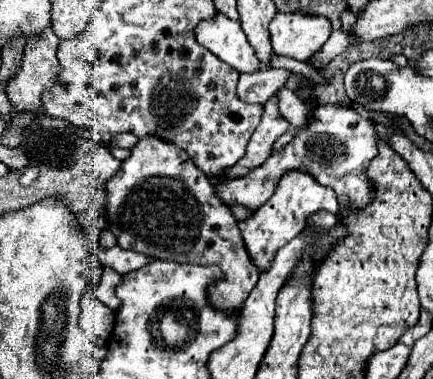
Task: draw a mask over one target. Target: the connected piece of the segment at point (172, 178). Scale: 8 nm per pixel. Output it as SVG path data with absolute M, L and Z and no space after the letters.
M157 137L139 139L139 143L131 149L131 155L121 163L119 173L105 183L103 213L107 229L117 237L117 245L121 249L147 253L153 259L165 261L185 261L199 265L217 263L223 269L225 279L211 285L209 299L215 299L215 305L219 307L241 305L259 279L259 271L247 257L241 233L237 229L237 221L235 217L231 217L231 209L223 205L223 201L219 201L211 181L203 177L203 173L199 173L195 165L191 165L187 153L183 153L183 149L175 149L175 145L167 145L167 141L159 141Z

